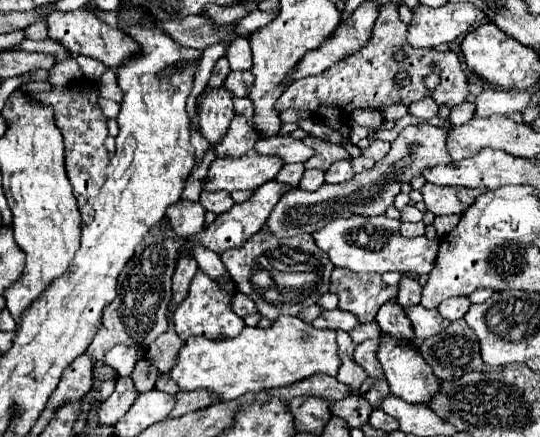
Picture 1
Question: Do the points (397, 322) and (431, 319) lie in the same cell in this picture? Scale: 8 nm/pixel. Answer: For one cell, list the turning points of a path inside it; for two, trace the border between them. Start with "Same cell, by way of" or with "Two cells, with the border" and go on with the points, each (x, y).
Two cells, with the border (404, 309), (405, 314), (409, 317), (409, 320), (411, 321), (413, 327), (413, 343)

